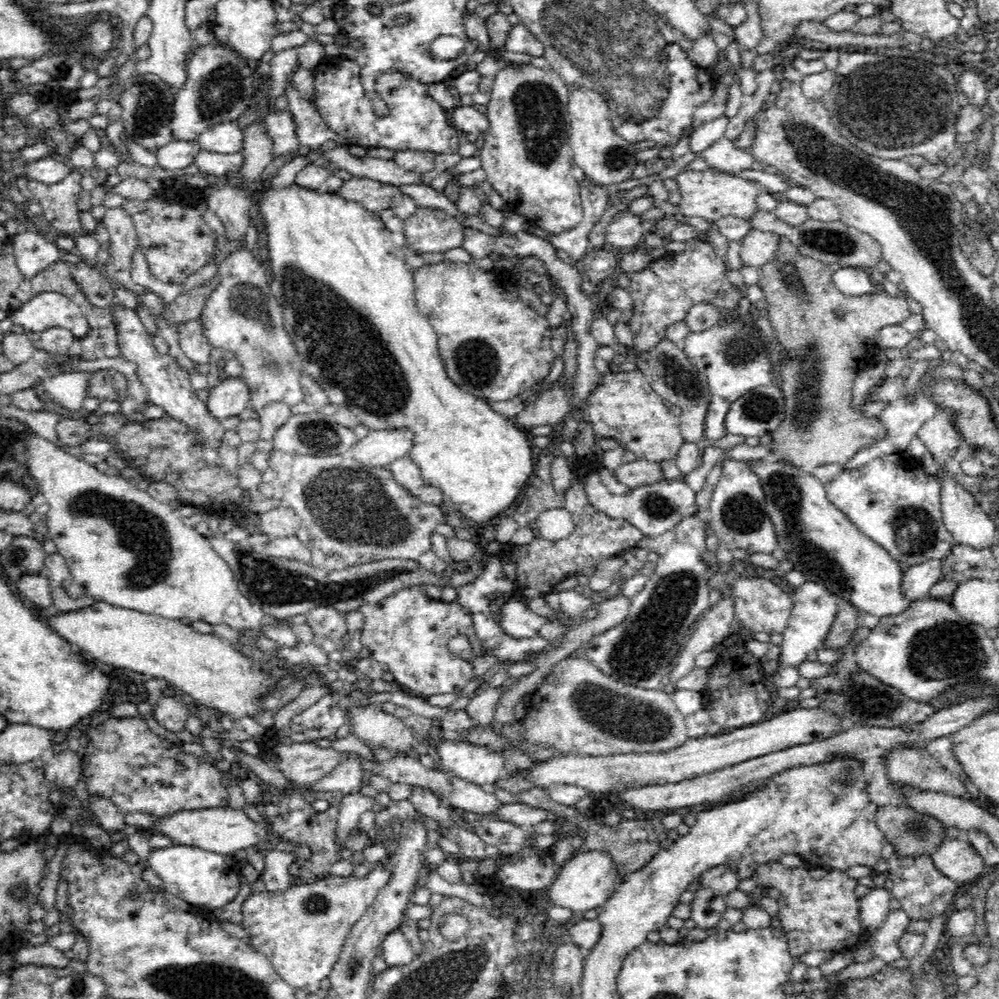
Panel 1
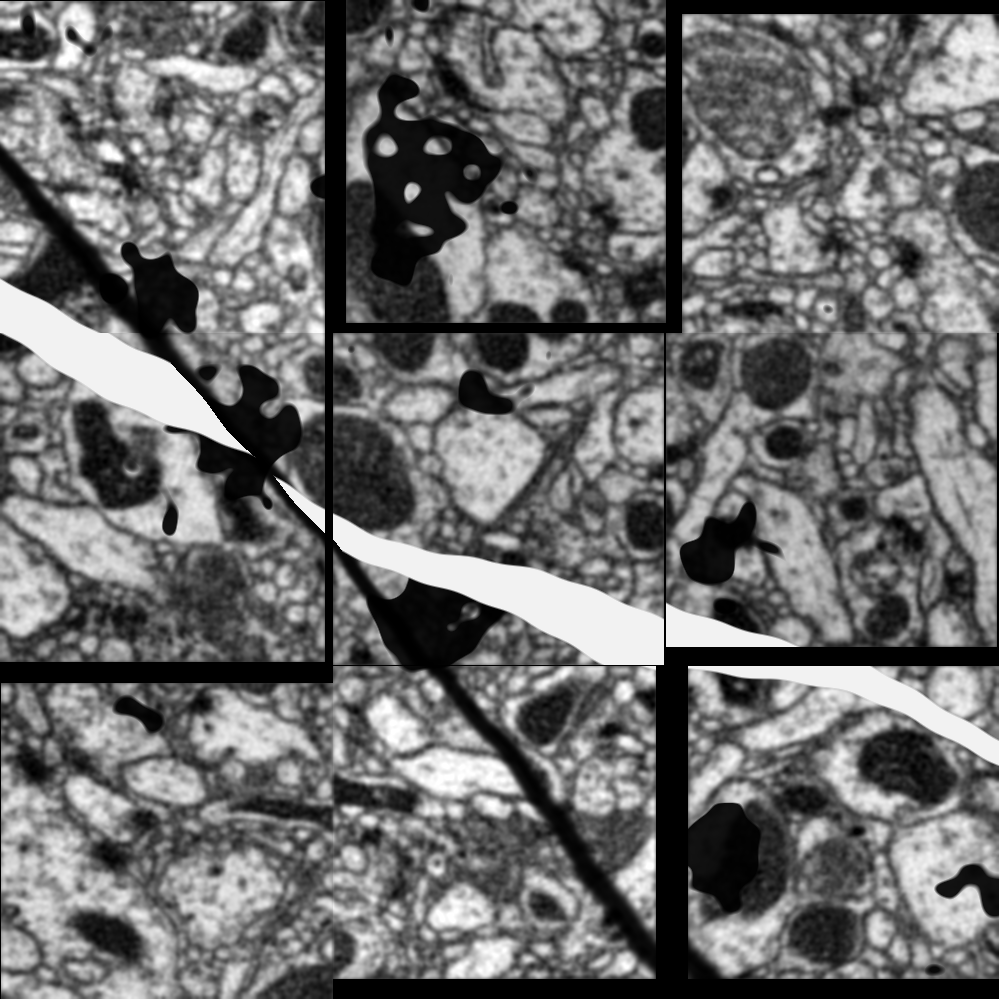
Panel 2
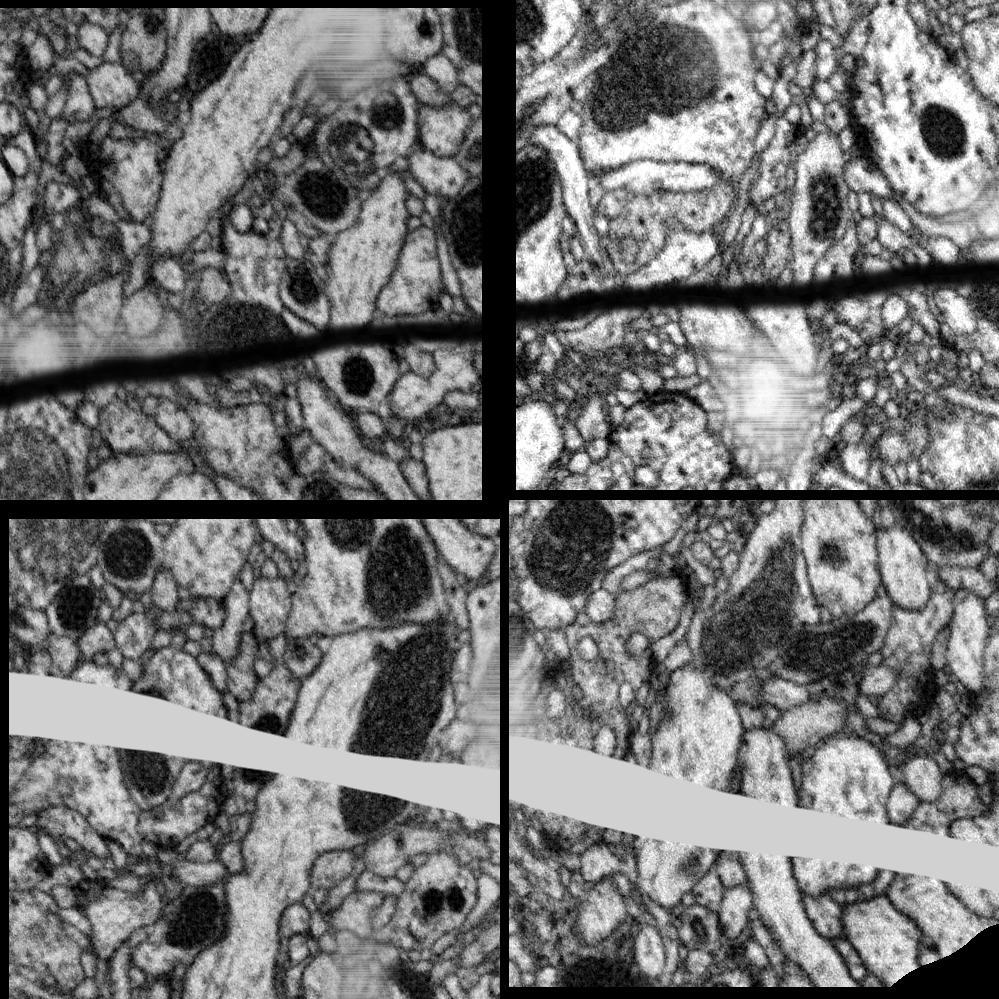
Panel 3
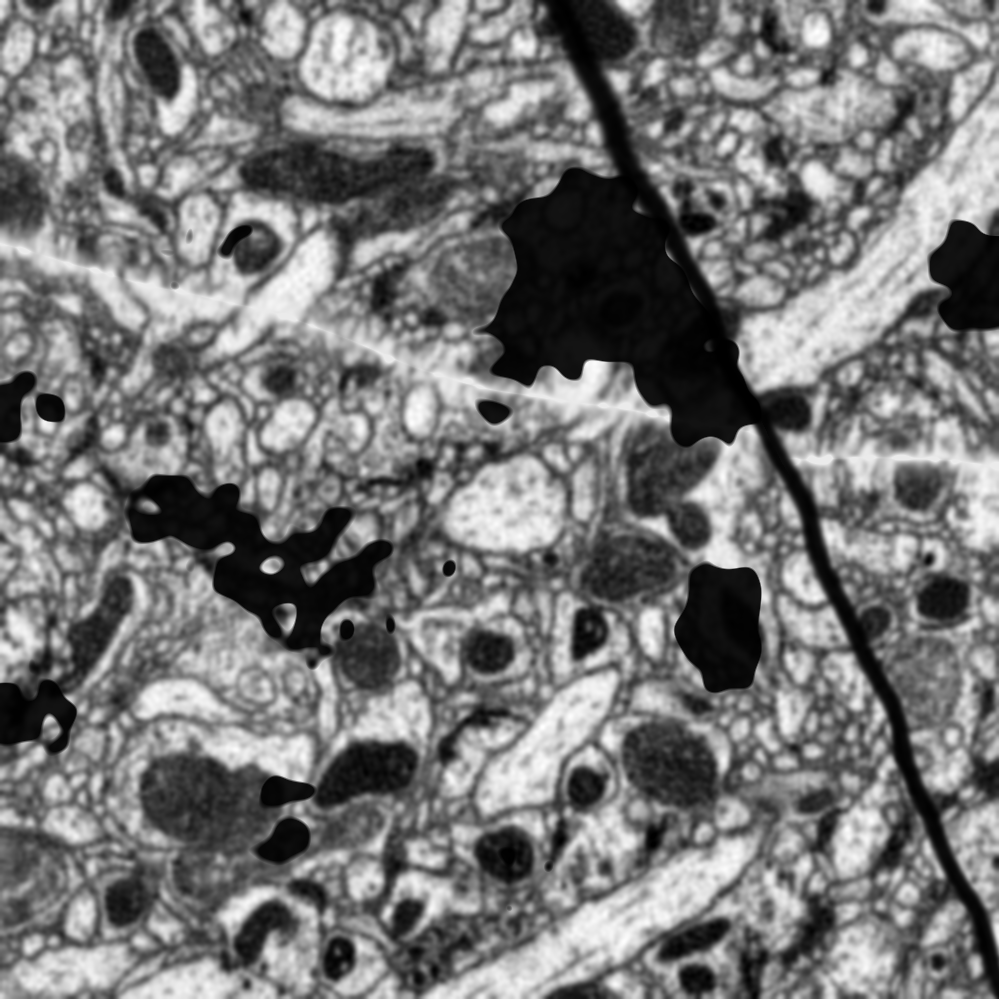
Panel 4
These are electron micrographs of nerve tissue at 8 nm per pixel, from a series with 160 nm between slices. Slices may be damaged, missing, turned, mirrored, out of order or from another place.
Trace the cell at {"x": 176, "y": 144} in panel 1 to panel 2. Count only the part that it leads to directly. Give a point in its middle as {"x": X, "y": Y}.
{"x": 227, "y": 81}

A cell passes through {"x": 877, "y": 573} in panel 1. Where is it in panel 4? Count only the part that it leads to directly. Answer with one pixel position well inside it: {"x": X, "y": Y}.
{"x": 525, "y": 775}

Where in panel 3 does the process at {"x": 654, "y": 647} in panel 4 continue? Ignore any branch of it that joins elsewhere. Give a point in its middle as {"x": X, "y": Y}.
{"x": 331, "y": 425}

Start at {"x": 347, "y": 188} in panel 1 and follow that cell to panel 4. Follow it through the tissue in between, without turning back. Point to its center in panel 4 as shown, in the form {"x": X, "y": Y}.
{"x": 824, "y": 495}

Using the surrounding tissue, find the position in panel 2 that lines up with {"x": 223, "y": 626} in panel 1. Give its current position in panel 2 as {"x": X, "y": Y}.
{"x": 195, "y": 558}

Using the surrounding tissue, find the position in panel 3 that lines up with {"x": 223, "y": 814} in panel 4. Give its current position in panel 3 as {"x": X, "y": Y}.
{"x": 632, "y": 73}

